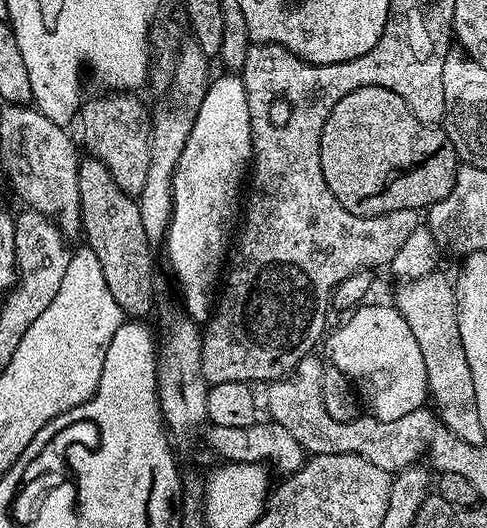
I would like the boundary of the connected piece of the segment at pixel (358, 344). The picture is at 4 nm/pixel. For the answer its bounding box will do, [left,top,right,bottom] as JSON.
[330,305,429,421]

